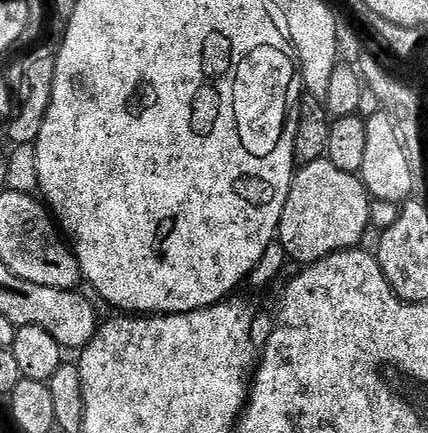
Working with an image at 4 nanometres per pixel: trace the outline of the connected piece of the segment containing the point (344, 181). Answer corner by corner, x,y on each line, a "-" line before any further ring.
327,157
305,163
293,174
292,188
286,197
286,209
282,209
282,221
278,232
278,242
284,248
289,260
297,259
300,265
307,265
344,253
347,247
356,247
360,238
368,231
368,203
370,196
360,180
359,175
342,173
342,169
334,169

